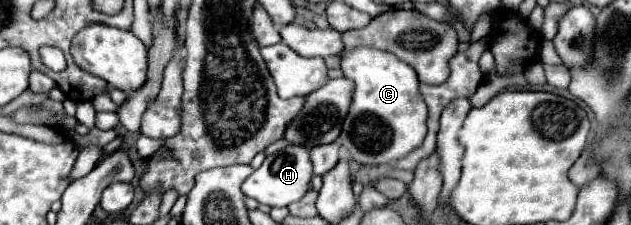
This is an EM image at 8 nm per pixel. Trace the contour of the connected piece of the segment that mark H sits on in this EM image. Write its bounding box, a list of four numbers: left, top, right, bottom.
[243,144,313,206]

